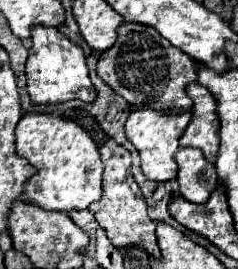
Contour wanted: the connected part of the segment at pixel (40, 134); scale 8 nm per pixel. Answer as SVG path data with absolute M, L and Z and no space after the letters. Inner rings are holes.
M26 113L16 125L16 153L30 161L36 169L34 177L26 181L26 201L52 211L86 209L100 199L102 193L102 161L96 143L72 119Z

